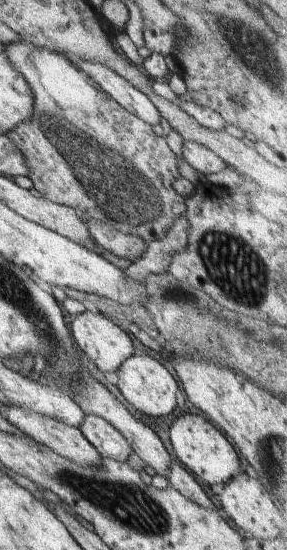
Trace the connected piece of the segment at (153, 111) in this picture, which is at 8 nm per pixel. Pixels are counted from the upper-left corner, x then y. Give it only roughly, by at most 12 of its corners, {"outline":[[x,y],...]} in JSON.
{"outline":[[71,58],[125,110],[160,124],[150,98],[109,67]]}

